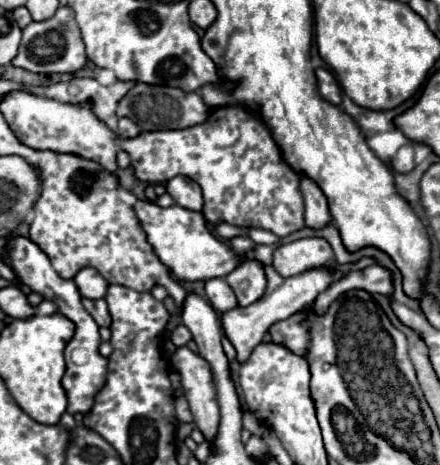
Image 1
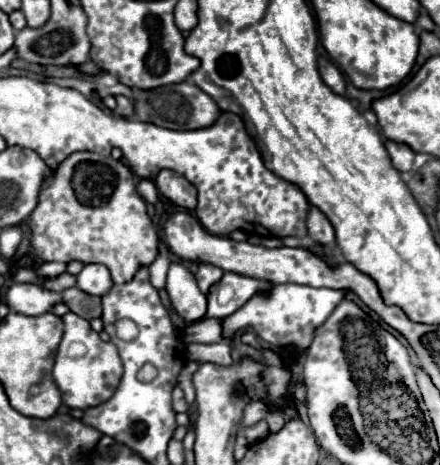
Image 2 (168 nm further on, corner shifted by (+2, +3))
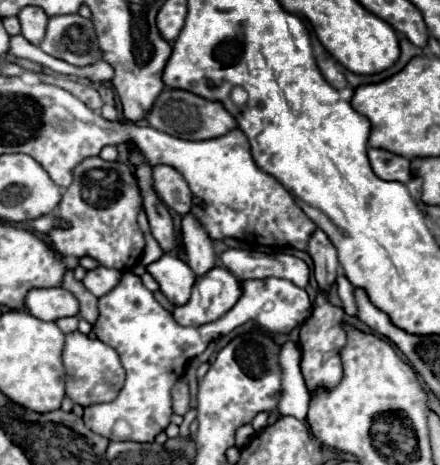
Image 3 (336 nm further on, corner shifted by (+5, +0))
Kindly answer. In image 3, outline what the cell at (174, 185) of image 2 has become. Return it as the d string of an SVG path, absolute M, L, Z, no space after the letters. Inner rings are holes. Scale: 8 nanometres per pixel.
M156 164L154 166L154 188L168 208L176 210L178 214L190 212L192 192L190 192L184 176L176 168Z

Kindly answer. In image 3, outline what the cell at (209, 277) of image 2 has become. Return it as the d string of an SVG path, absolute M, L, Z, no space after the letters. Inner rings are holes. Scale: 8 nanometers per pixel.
M192 212L182 216L182 242L188 256L188 266L194 270L196 276L202 276L216 266L212 240L202 222Z

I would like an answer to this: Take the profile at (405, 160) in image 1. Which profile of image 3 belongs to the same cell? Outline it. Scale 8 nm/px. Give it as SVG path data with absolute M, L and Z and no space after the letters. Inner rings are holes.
M368 148L368 160L370 166L374 166L374 174L382 180L396 180L402 184L408 184L412 174L410 174L410 160L398 154L392 154L388 150L380 148Z

